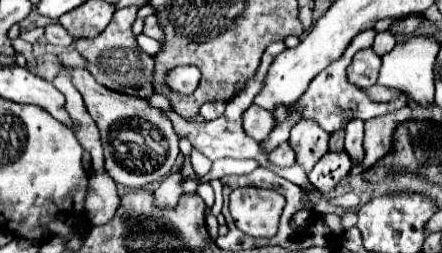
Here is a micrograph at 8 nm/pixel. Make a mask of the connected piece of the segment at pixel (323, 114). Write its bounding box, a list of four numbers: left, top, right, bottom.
[272,30,408,132]

